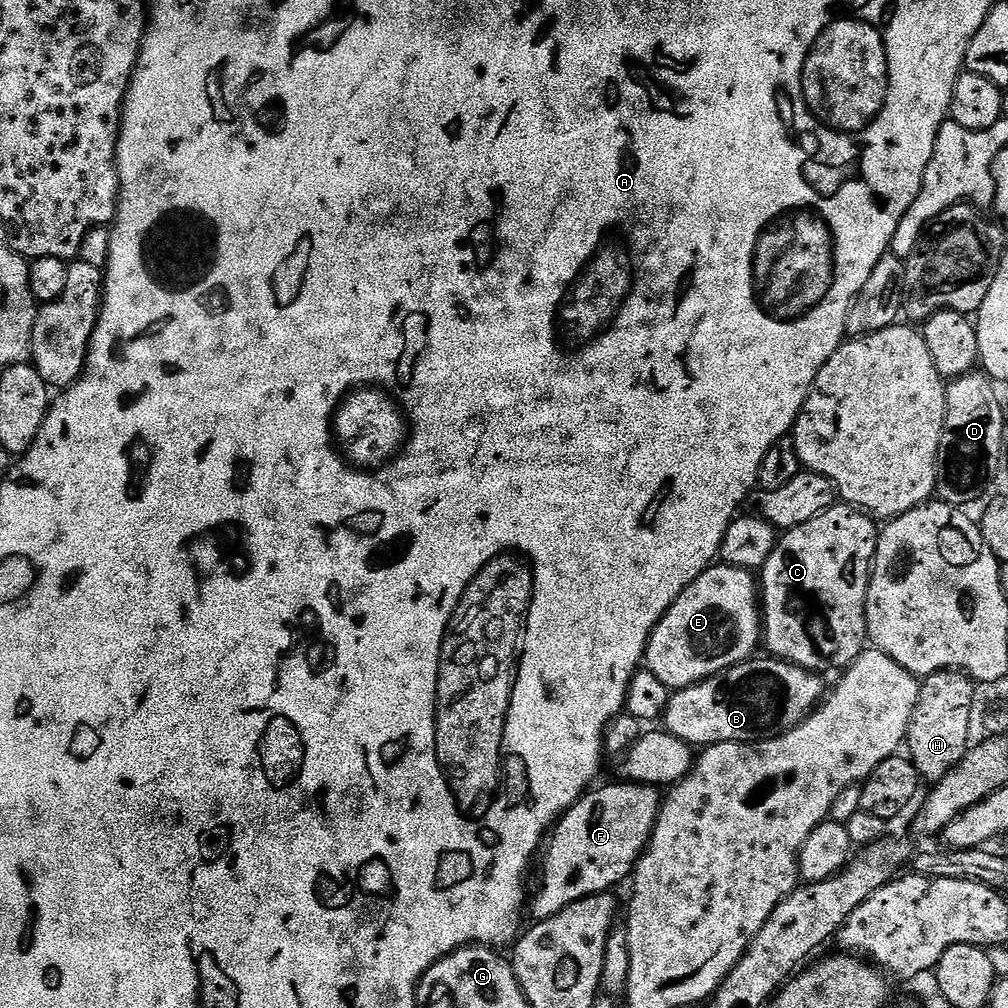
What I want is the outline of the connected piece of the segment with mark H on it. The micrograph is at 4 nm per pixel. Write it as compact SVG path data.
M949 670L923 677L918 690L918 706L914 706L906 737L907 755L918 770L921 781L941 780L968 753L968 735L972 732L972 703L976 700L976 691L977 685L965 672Z

